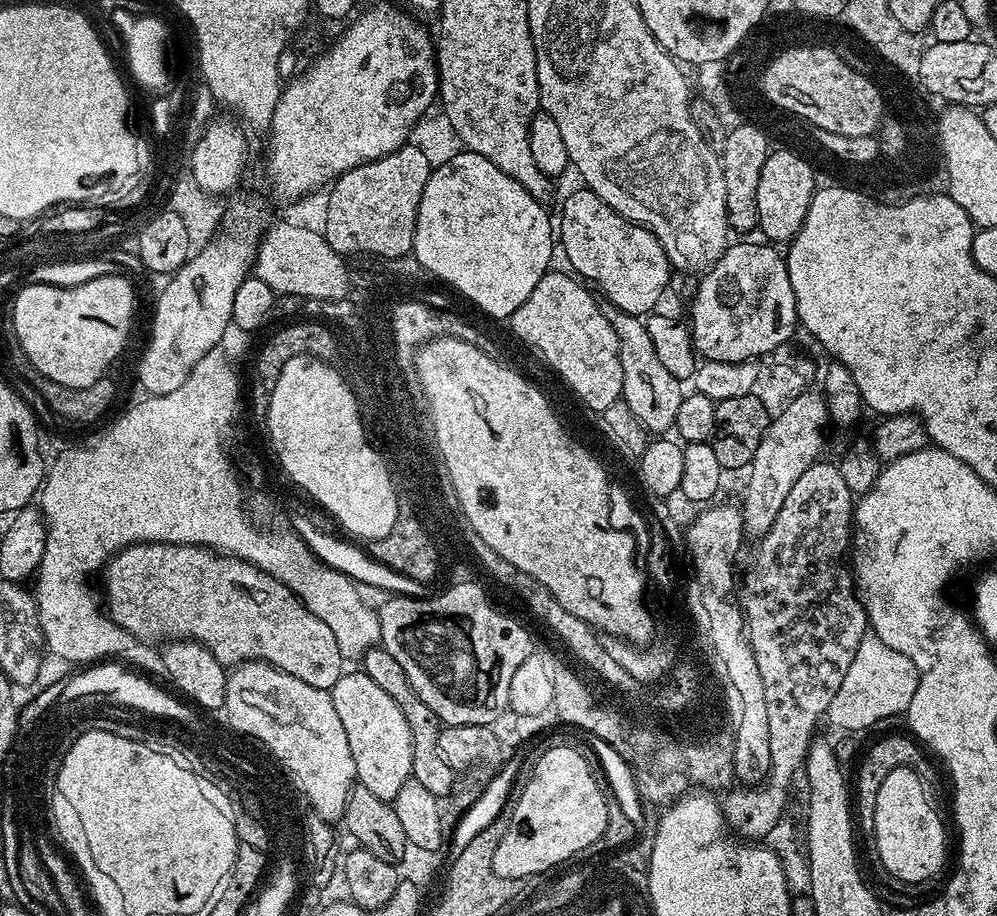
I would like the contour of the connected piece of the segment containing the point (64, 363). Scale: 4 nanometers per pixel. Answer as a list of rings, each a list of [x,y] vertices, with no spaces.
[[[123,274],[94,278],[90,282],[82,282],[69,288],[29,282],[17,292],[20,293],[10,307],[10,313],[18,341],[33,367],[62,386],[90,386],[105,379],[107,372],[104,371],[119,358],[120,351],[128,340],[132,315],[136,312],[136,292]]]

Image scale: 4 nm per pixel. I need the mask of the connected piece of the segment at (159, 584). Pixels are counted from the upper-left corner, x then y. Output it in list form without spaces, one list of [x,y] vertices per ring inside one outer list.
[[[141,542],[131,544],[129,548],[121,548],[108,561],[102,572],[103,576],[104,592],[108,595],[108,604],[106,600],[108,615],[119,628],[125,628],[128,633],[135,636],[137,641],[191,640],[206,646],[206,650],[210,650],[210,654],[214,654],[214,658],[218,658],[218,662],[225,666],[245,664],[248,660],[266,660],[278,670],[282,670],[286,674],[294,674],[294,678],[302,678],[302,682],[307,682],[310,686],[318,686],[318,690],[330,690],[346,671],[346,657],[338,650],[338,638],[334,638],[334,630],[330,630],[330,626],[326,626],[326,622],[322,622],[322,618],[318,618],[318,614],[310,614],[310,610],[306,610],[304,603],[286,586],[282,586],[282,582],[278,582],[258,566],[245,560],[239,560],[237,556],[225,556],[223,552],[216,552],[213,548],[203,548],[197,544],[146,544]]]

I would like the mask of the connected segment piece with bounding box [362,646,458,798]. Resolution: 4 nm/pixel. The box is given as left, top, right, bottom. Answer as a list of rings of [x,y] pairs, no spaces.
[[[383,646],[367,648],[364,651],[362,670],[367,676],[374,678],[374,683],[381,690],[386,690],[386,694],[390,694],[394,702],[398,702],[398,710],[402,710],[402,718],[406,718],[406,726],[410,726],[411,779],[418,781],[425,790],[430,790],[430,794],[434,794],[437,798],[445,798],[444,796],[450,795],[458,776],[448,765],[446,758],[442,758],[442,750],[438,750],[438,734],[442,725],[434,714],[434,710],[430,710],[430,706],[426,706],[422,698],[418,698],[414,686],[410,686],[410,678],[406,678],[406,670],[402,670],[400,663],[390,655],[390,650],[386,650]]]

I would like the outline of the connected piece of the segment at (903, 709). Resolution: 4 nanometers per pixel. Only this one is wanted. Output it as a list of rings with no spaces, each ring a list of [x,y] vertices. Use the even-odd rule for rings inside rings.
[[[875,634],[865,635],[863,642],[858,646],[858,654],[854,654],[854,662],[850,662],[850,670],[846,670],[846,678],[842,678],[842,686],[828,707],[827,723],[832,723],[834,727],[844,734],[860,734],[863,728],[872,728],[875,724],[880,724],[883,720],[888,720],[891,716],[907,713],[910,702],[914,698],[914,690],[918,690],[919,674],[916,673],[914,662],[906,658],[898,650],[886,646]]]

